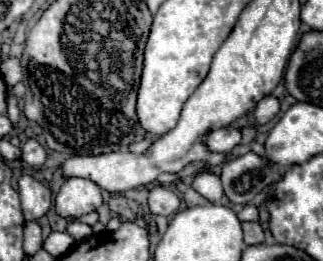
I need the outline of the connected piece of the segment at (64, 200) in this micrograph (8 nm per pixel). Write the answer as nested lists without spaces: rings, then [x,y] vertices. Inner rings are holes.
[[[67,179],[55,195],[55,211],[61,217],[79,219],[101,207],[101,189],[89,179]]]

